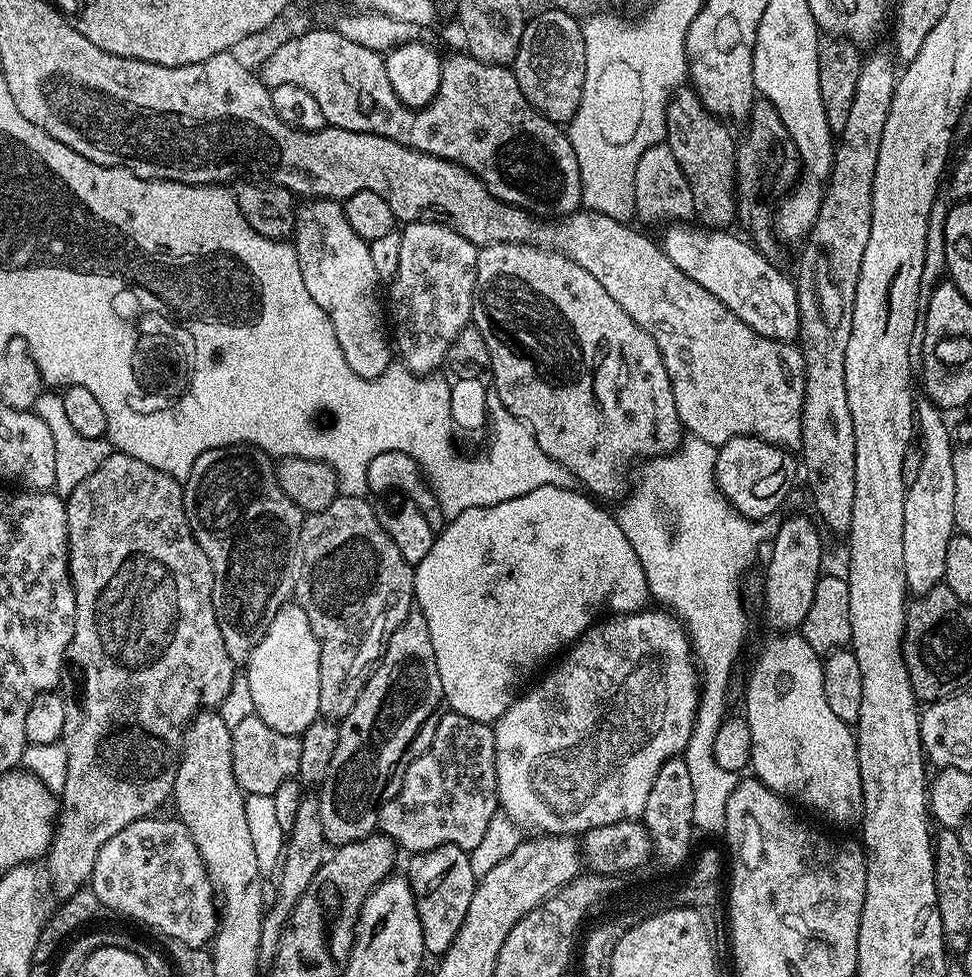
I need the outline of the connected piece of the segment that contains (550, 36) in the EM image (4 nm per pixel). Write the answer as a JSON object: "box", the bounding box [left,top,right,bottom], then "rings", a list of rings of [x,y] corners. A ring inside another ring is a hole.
{"box":[514,7,586,126],"rings":[[[545,7],[545,12],[533,15],[522,30],[522,42],[514,61],[514,71],[522,94],[547,120],[561,126],[567,125],[574,118],[582,102],[582,90],[586,82],[586,42],[581,21],[560,8]]]}

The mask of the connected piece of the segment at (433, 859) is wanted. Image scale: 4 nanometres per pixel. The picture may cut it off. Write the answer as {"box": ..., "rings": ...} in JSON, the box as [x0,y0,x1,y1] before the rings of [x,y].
{"box":[406,844,477,958],"rings":[[[447,844],[438,846],[434,850],[417,852],[411,857],[412,860],[406,869],[408,884],[412,887],[414,902],[418,906],[418,918],[422,922],[422,934],[424,935],[424,951],[429,957],[439,958],[458,938],[458,930],[462,930],[462,921],[466,918],[466,910],[470,906],[470,898],[474,898],[477,877],[474,870],[470,870],[470,858],[463,848]]]}

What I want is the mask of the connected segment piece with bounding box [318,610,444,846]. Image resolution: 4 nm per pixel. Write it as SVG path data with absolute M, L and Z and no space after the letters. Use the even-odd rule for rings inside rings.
M413 610L408 613L402 626L394 630L394 634L384 645L380 659L368 672L368 681L364 684L362 694L358 694L358 702L354 702L354 710L350 710L350 714L339 721L338 747L334 749L330 770L318 788L322 830L329 845L358 842L377 831L379 804L385 798L398 794L408 764L431 746L436 729L436 715L443 704L442 678L438 678L438 662L434 658L434 642L430 642L430 626L426 626L426 618L422 613Z

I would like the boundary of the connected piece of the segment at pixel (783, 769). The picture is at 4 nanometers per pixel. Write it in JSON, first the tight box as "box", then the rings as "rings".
{"box":[743,634,864,824],"rings":[[[776,634],[773,640],[764,644],[760,657],[752,664],[752,673],[748,676],[748,689],[744,692],[743,715],[748,717],[750,722],[750,738],[752,739],[752,763],[750,765],[755,779],[761,780],[770,790],[774,790],[789,802],[795,802],[801,809],[813,808],[820,816],[833,820],[836,824],[848,824],[851,820],[859,821],[864,814],[864,795],[862,794],[862,774],[858,766],[858,750],[856,749],[856,738],[853,729],[826,702],[826,690],[822,690],[822,674],[824,673],[824,662],[821,653],[816,652],[800,634]]]}

